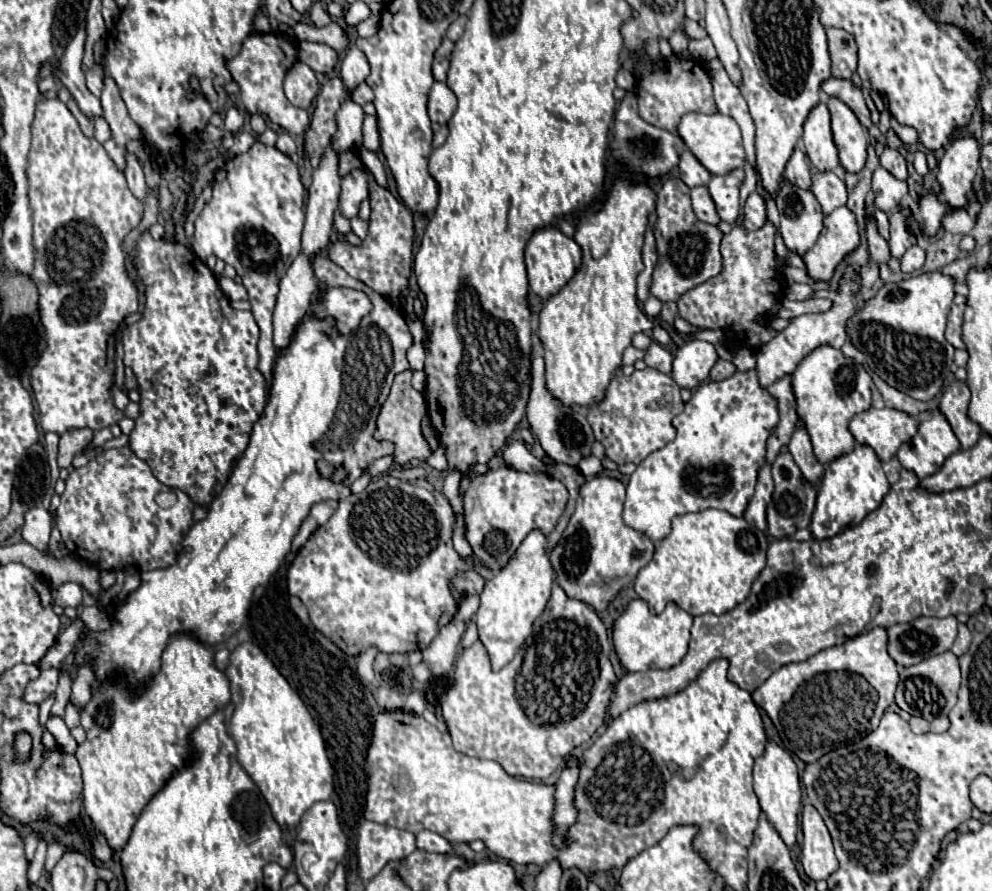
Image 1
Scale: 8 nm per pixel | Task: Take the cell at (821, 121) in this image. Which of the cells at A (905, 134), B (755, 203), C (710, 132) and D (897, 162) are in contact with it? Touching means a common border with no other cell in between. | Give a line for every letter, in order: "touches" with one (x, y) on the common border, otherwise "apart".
A: apart
B: apart
C: apart
D: apart

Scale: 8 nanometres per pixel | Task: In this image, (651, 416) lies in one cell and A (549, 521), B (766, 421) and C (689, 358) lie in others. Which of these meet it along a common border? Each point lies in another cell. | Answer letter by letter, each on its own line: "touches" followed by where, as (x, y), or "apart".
A: apart
B: touches (668, 442)
C: touches (675, 381)

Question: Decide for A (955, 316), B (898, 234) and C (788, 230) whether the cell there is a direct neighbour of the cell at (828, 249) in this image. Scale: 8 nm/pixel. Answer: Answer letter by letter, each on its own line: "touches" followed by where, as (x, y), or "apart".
A: apart
B: apart
C: touches (817, 237)

